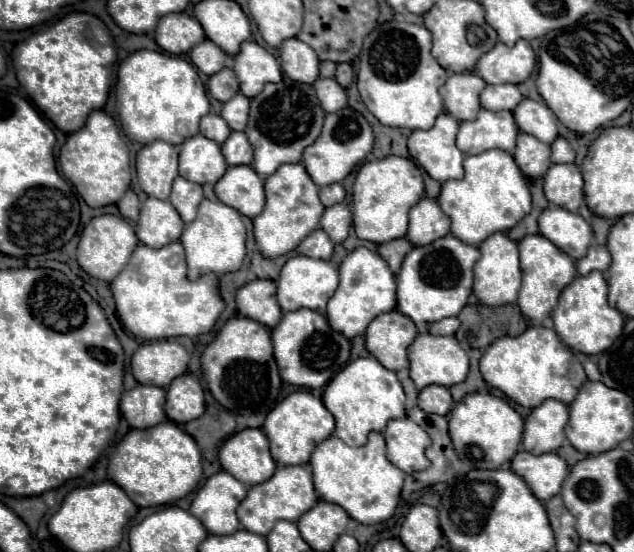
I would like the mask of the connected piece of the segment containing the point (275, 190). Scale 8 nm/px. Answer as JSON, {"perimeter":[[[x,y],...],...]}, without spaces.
{"perimeter":[[[301,163],[283,165],[279,171],[265,179],[265,209],[253,219],[253,235],[257,249],[263,257],[273,259],[293,251],[311,231],[319,227],[319,219],[325,211],[319,201],[319,187],[311,181]]]}

